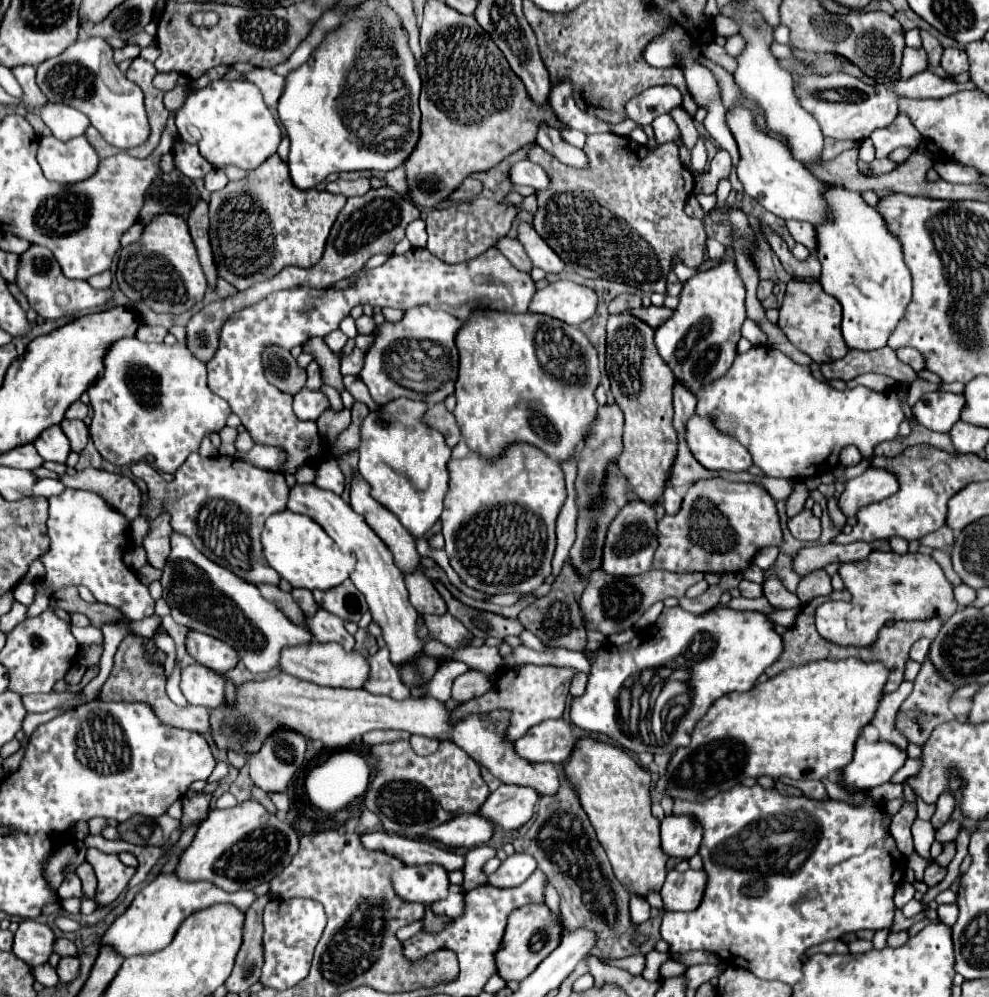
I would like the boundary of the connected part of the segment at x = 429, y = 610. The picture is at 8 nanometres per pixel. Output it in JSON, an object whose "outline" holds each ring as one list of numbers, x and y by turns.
{"outline":[[421,569,411,575,405,575,405,583,407,583,411,605,417,609,417,613,421,617,447,613,447,605,445,605,443,597,437,593,433,583,421,573]]}

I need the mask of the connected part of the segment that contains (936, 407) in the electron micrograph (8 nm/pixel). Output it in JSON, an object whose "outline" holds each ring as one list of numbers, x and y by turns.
{"outline":[[935,391,925,393,917,401,917,405,913,407,913,415,923,427,939,433,949,433,951,427,961,419,963,405,965,405,963,395]]}

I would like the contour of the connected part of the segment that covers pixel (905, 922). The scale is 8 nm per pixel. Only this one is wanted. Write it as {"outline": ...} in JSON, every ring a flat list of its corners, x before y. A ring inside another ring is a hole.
{"outline":[[895,907,893,926,891,926,891,933,895,931,907,930,912,927,916,922,919,922,926,918,926,911,921,911,919,914,912,918,905,918,901,912,901,909]]}

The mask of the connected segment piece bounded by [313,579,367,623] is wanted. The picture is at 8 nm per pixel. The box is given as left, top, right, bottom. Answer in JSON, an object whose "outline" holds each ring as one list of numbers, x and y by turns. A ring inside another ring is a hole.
{"outline":[[349,579,327,591,313,591,313,599,321,609,341,617,343,621,359,623,359,619,367,611,365,597,361,597,361,591]]}

